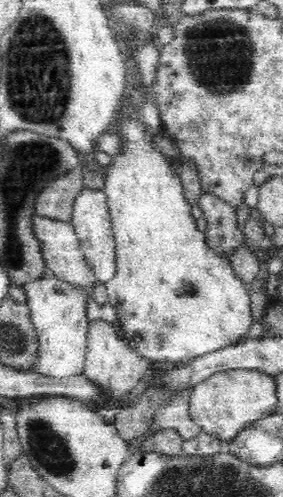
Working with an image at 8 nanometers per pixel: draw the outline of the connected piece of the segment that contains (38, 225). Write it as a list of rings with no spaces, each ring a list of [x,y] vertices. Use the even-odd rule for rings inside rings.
[[[32,213],[28,216],[28,224],[32,236],[40,246],[45,270],[54,273],[58,278],[88,286],[90,294],[92,294],[92,283],[96,278],[84,260],[71,222],[60,221],[57,218],[41,217],[40,214]]]

